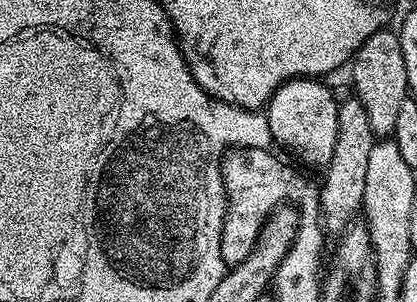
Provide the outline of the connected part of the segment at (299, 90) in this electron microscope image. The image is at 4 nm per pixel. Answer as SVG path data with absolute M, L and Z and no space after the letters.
M293 79L272 95L265 115L277 144L297 154L301 161L324 168L329 165L338 136L338 101L316 79Z

